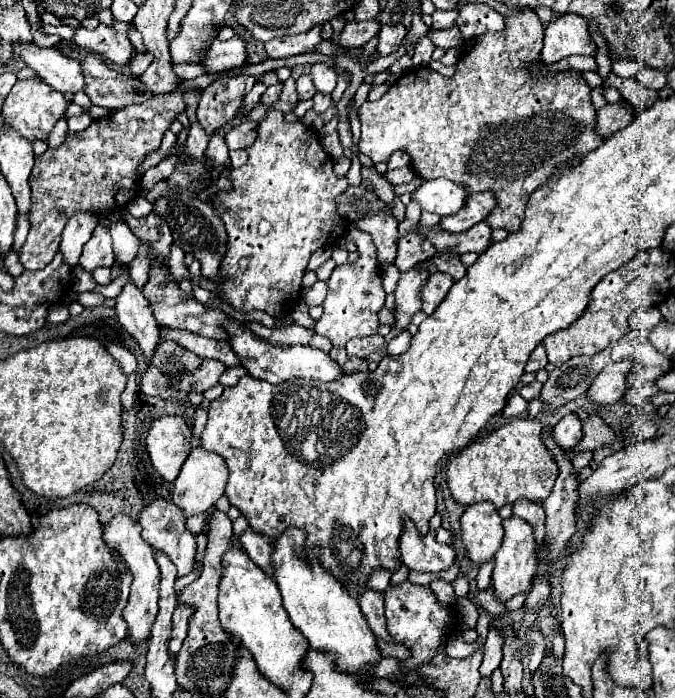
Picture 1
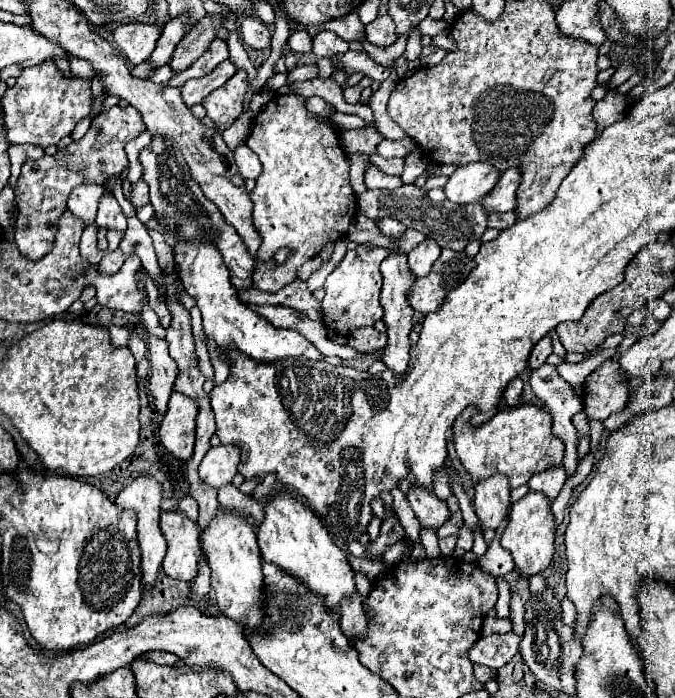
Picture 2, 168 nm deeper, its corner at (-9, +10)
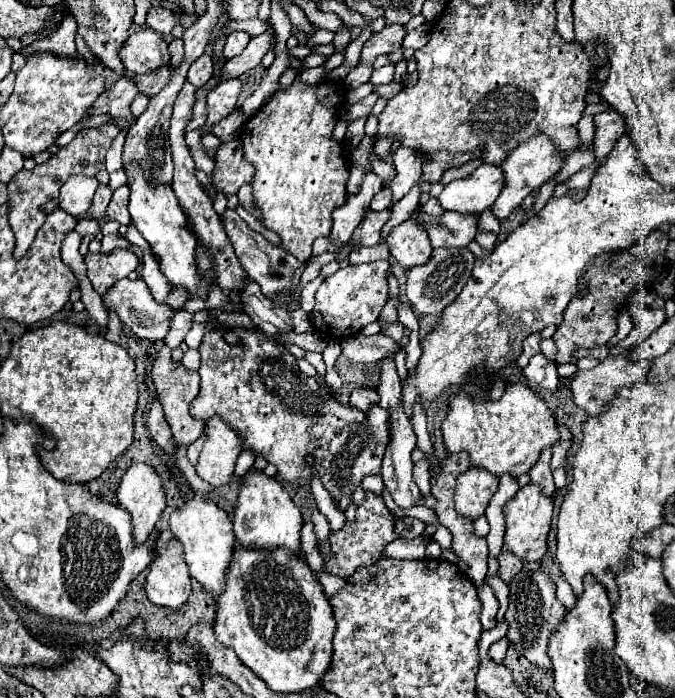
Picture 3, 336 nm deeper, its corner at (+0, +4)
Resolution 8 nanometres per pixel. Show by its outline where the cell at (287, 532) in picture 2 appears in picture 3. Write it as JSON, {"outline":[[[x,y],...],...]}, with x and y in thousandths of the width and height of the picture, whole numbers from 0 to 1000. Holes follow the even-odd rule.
{"outline":[[[367,675],[356,689],[353,726],[347,735],[350,775],[361,784],[373,781],[382,781],[388,787],[424,784],[433,792],[447,795],[444,758],[447,758],[447,738],[444,729],[436,723],[436,718],[430,715],[427,703],[406,683],[394,683],[388,675]]]}

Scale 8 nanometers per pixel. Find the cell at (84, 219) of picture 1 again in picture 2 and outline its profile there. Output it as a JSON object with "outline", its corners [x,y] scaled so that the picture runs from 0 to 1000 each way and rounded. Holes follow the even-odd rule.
{"outline":[[[117,265],[108,271],[108,277],[102,279],[102,288],[99,288],[99,299],[105,299],[105,305],[120,314],[126,322],[138,319],[141,308],[144,308],[144,297],[147,297],[147,288],[153,282],[153,268],[147,265]]]}

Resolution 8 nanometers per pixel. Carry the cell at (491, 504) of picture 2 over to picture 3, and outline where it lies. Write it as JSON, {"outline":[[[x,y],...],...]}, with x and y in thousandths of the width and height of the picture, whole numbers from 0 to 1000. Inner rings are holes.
{"outline":[[[696,669],[676,689],[676,709],[673,709],[676,712],[676,732],[681,732],[681,738],[687,738],[687,741],[708,744],[711,738],[717,738],[735,701],[738,701],[735,681],[729,681],[717,672]]]}

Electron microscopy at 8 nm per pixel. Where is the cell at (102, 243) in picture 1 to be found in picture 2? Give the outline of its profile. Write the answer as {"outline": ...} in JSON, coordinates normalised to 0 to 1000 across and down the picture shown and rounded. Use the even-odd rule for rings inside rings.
{"outline":[[[153,282],[147,291],[147,302],[141,311],[141,322],[147,328],[167,328],[182,334],[188,328],[188,314],[176,297],[176,291],[170,288],[170,282]]]}

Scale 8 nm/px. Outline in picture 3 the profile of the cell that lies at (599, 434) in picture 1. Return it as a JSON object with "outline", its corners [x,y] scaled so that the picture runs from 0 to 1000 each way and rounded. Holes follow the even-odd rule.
{"outline":[[[933,500],[913,511],[898,511],[880,529],[856,532],[844,552],[850,577],[871,595],[883,595],[883,589],[898,580],[913,557],[954,543],[963,532],[963,520],[936,520],[930,509]]]}

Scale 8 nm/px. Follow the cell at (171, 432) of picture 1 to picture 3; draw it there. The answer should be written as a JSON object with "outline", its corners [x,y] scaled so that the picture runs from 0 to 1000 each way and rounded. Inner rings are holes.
{"outline":[[[243,497],[243,500],[234,503],[234,511],[231,511],[228,526],[225,526],[225,543],[228,543],[228,554],[231,554],[234,574],[237,574],[240,583],[243,583],[246,603],[249,603],[252,612],[255,612],[258,632],[261,632],[264,638],[281,638],[281,635],[287,635],[287,632],[302,620],[302,612],[305,612],[302,603],[287,600],[287,597],[279,592],[281,577],[284,577],[287,569],[293,566],[296,540],[293,540],[290,532],[281,532],[281,529],[276,529],[270,520],[255,517],[255,509],[252,509],[252,506],[255,506],[255,503],[252,503],[249,497]]]}

